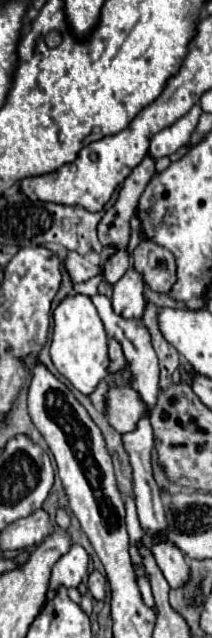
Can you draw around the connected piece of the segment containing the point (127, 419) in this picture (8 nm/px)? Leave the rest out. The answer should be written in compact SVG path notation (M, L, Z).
M111 388L105 394L107 420L119 432L133 432L141 418L149 416L149 408L143 402L141 394L133 388Z

